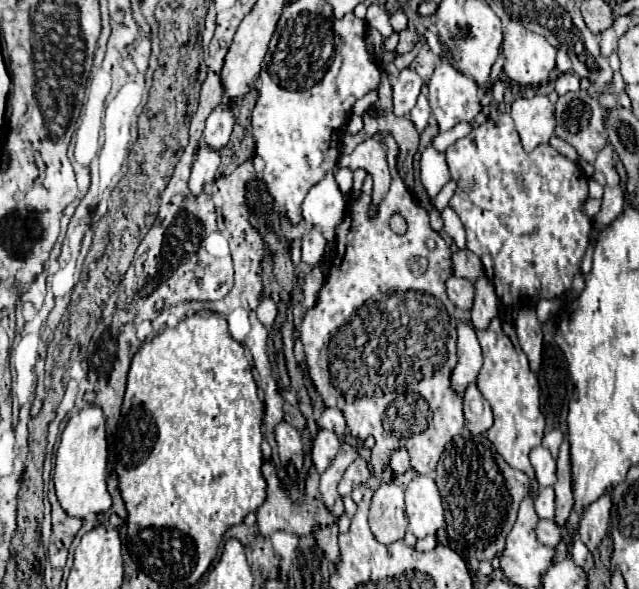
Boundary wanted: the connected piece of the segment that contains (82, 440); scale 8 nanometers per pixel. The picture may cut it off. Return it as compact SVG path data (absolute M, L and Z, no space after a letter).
M87 406L67 420L61 432L59 448L55 454L55 494L61 508L75 518L87 514L103 514L111 508L111 496L107 492L107 440L105 440L105 418L99 406Z

